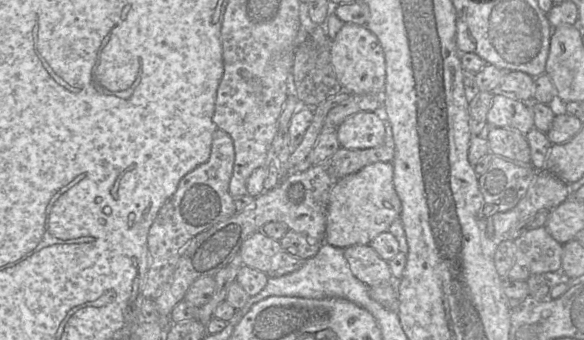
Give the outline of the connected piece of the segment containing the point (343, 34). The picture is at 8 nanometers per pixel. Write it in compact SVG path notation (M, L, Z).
M345 23L331 41L331 63L343 90L351 95L381 94L385 87L386 64L382 46L365 25Z

